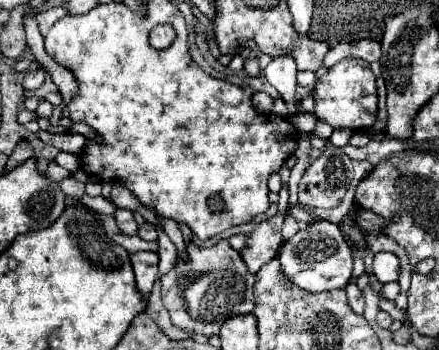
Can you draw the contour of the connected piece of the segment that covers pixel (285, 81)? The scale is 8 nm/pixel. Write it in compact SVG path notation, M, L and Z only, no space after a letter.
M280 55L274 57L264 75L268 79L268 83L272 87L276 87L276 91L282 95L282 99L288 103L288 115L296 115L296 99L294 99L294 91L296 91L296 63L294 59L290 59L290 55Z

